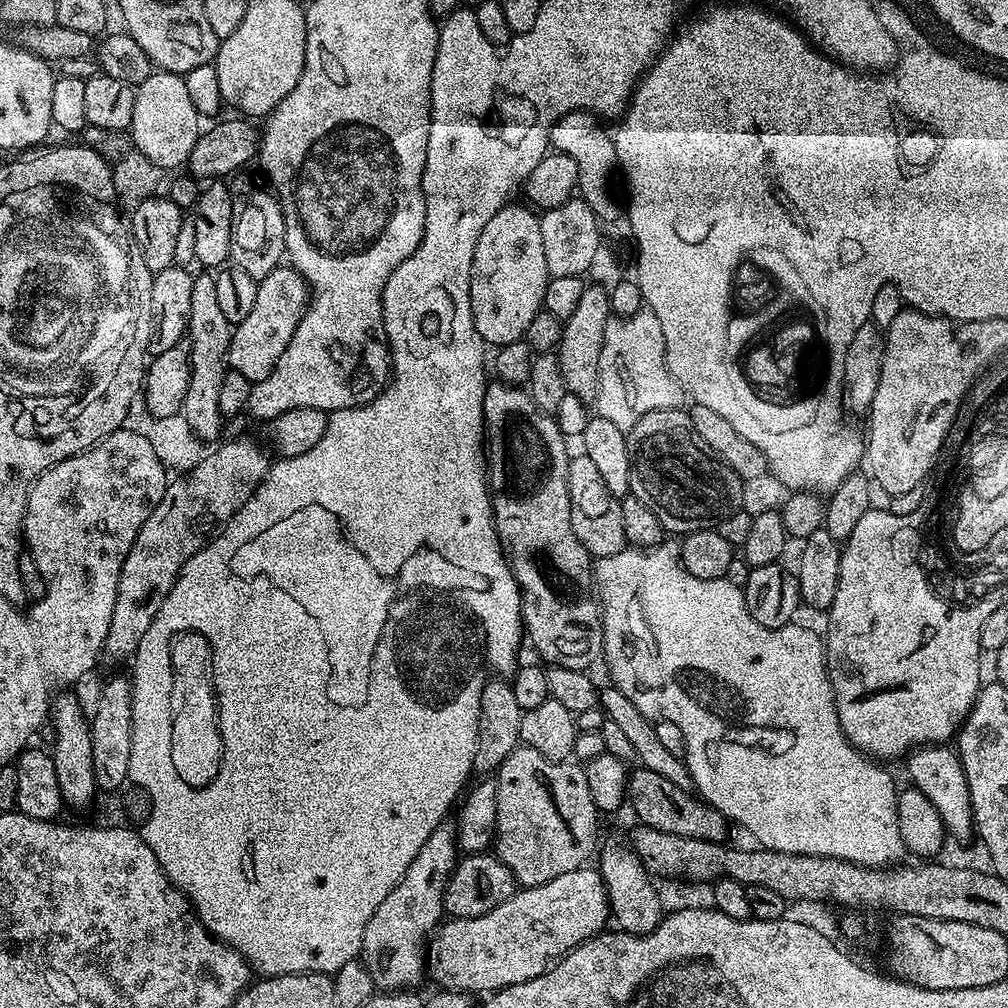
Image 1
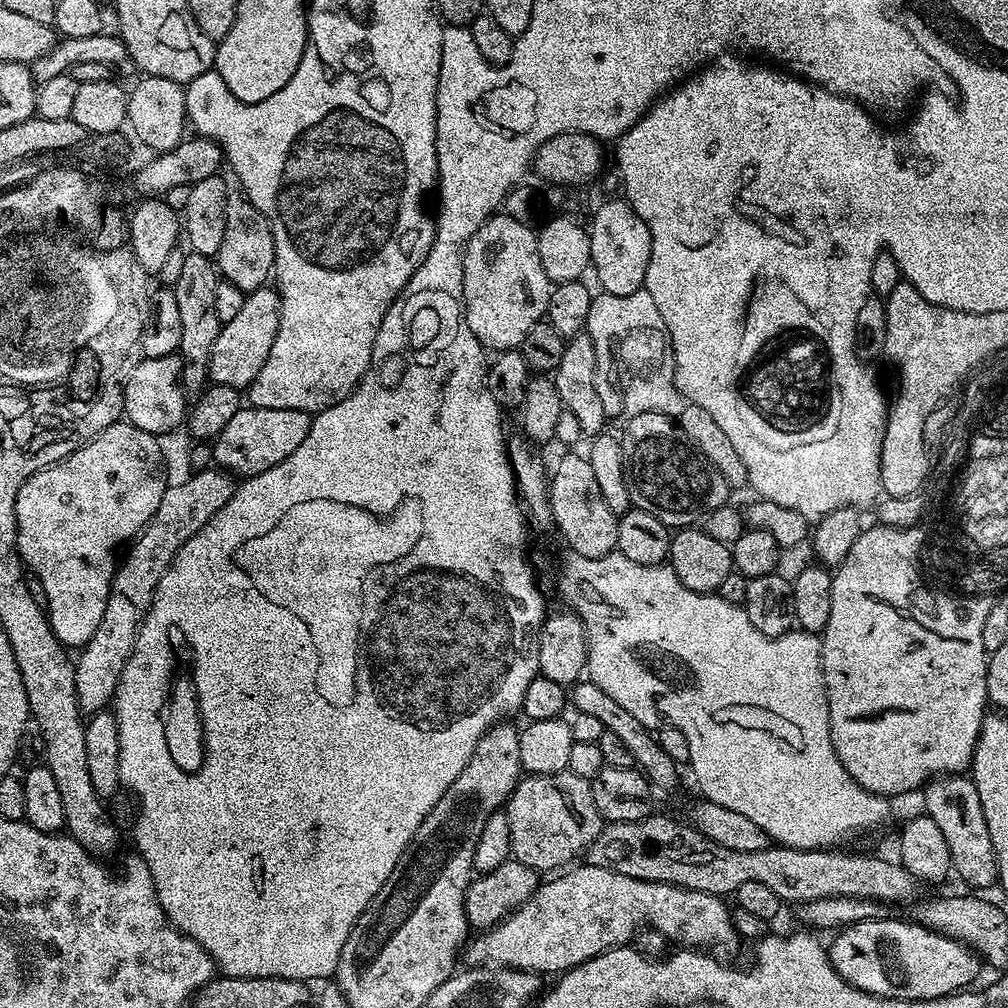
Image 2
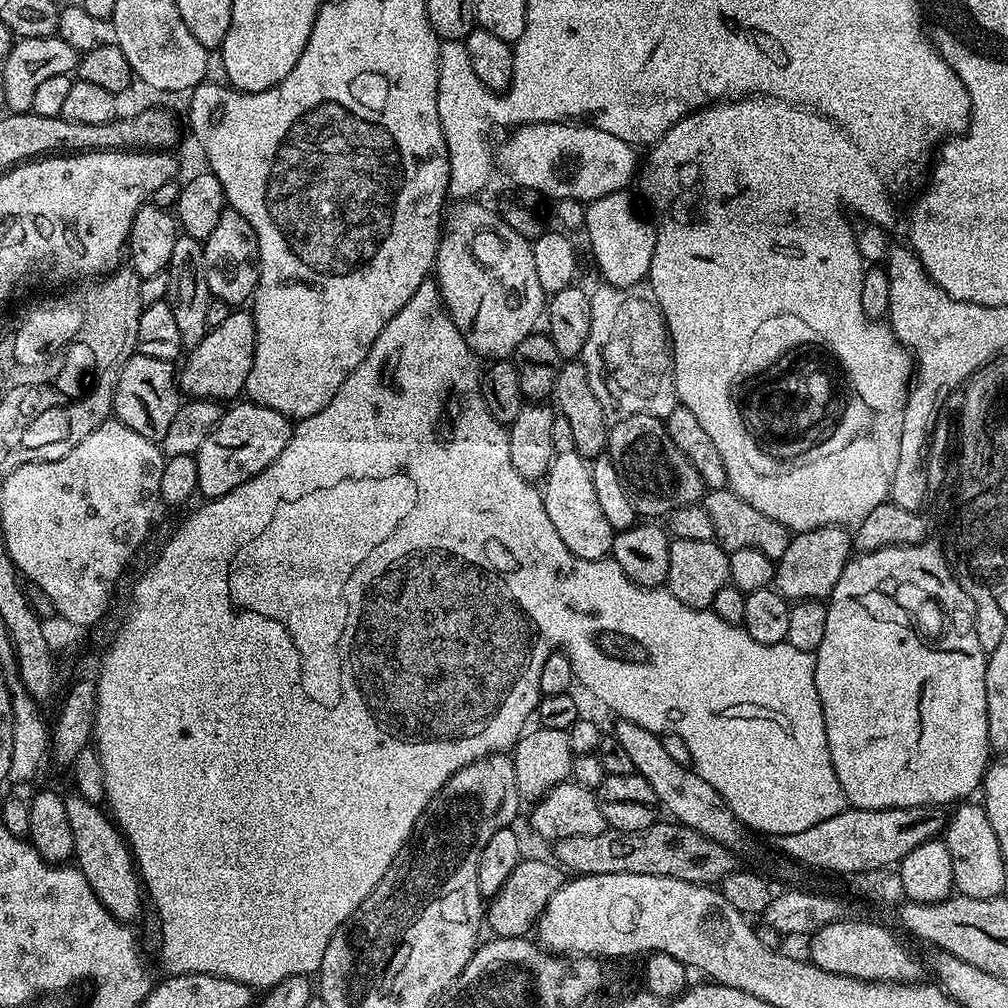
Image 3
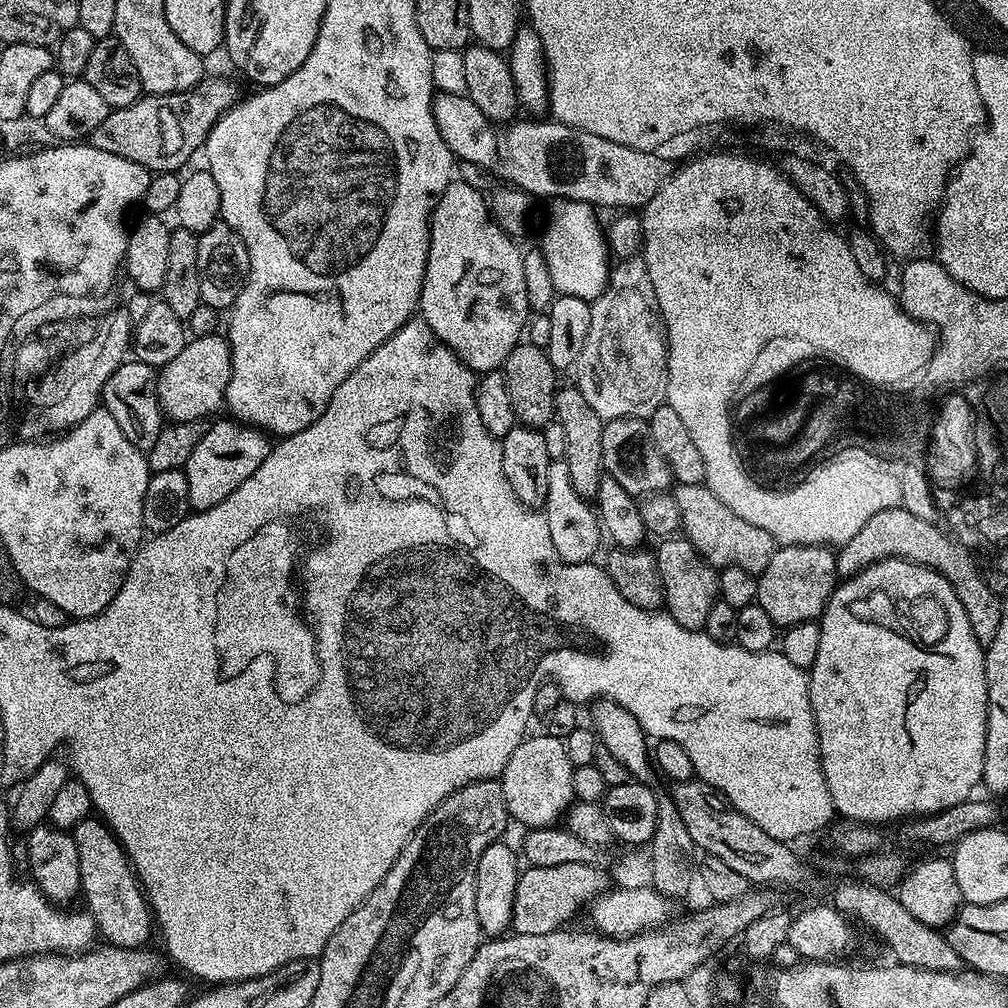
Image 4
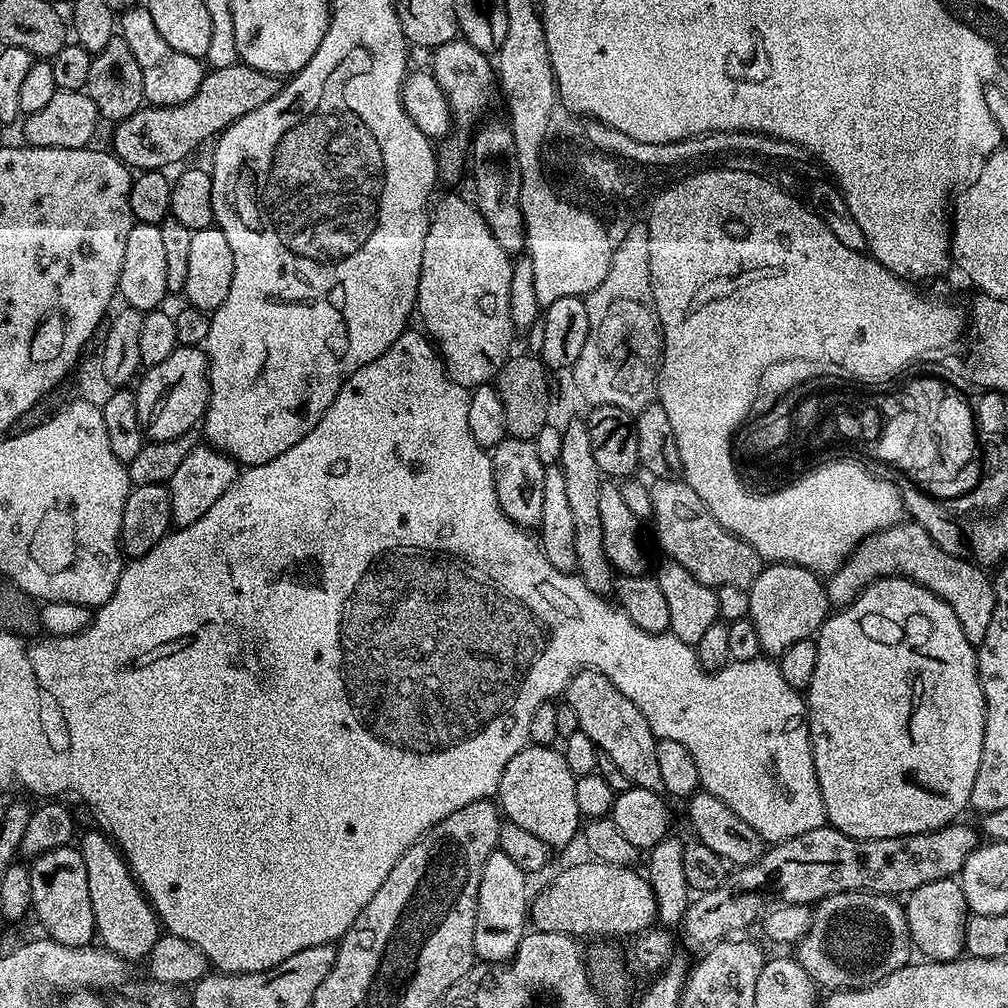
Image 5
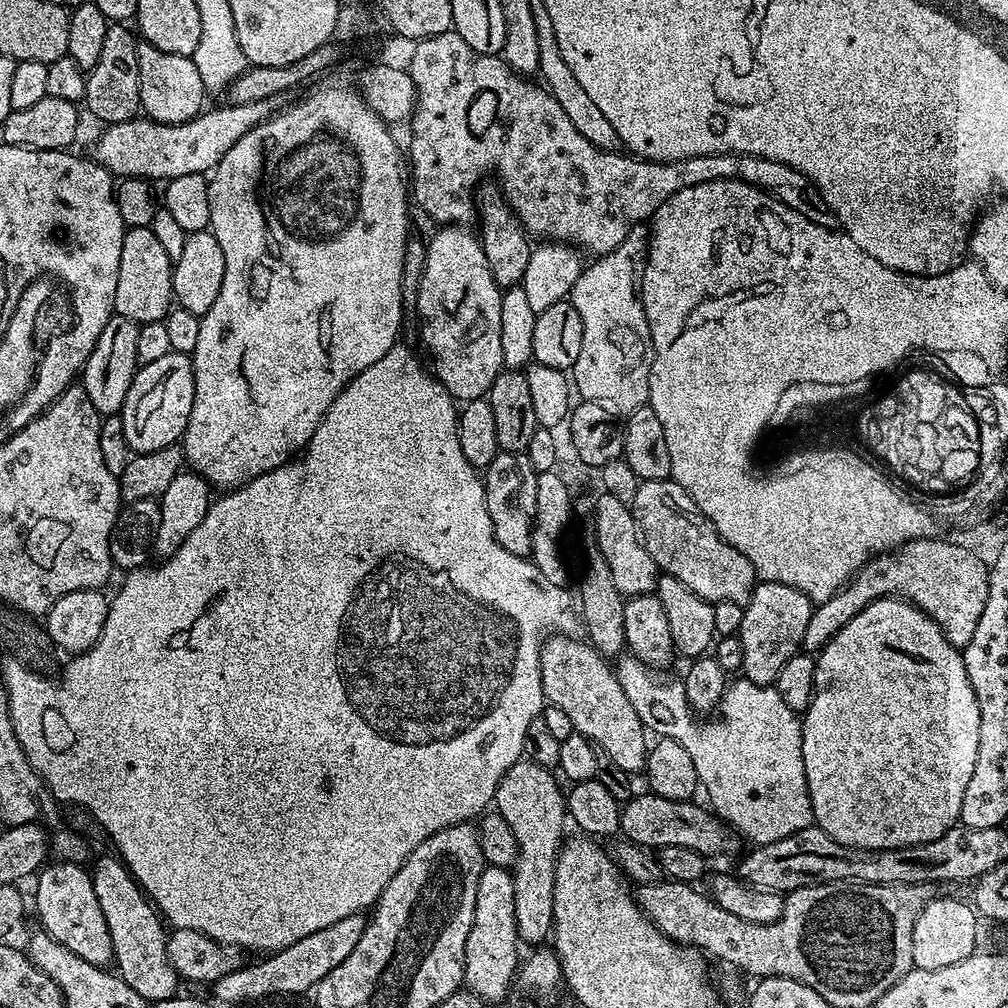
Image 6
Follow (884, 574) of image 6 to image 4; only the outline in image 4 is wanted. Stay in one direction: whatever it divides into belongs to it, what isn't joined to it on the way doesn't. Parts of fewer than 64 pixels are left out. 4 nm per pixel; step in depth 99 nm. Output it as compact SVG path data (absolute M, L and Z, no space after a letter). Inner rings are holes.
M902 506L880 510L870 521L854 534L850 542L837 551L836 571L841 579L856 576L869 566L884 560L908 560L925 568L940 572L948 581L949 587L962 602L963 609L970 621L971 632L985 648L994 640L1001 621L1001 610L1004 607L993 588L986 580L976 577L971 560L962 552L960 546L949 542L935 523L923 520L910 513Z

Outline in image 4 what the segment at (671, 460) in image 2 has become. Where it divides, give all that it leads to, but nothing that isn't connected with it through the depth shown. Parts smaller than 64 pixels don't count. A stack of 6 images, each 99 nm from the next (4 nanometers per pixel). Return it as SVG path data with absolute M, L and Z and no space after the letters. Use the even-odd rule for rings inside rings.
M638 416L604 421L602 462L605 473L612 476L622 490L637 498L645 498L652 493L667 493L674 484L670 466L654 446L647 419Z

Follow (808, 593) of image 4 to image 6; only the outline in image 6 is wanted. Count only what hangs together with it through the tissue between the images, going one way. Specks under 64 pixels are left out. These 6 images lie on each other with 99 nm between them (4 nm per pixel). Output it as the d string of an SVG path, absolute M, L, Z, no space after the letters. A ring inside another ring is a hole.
M769 580L757 583L752 597L744 605L744 617L738 633L742 642L743 679L755 684L775 685L782 666L801 651L813 609L810 597L790 586Z

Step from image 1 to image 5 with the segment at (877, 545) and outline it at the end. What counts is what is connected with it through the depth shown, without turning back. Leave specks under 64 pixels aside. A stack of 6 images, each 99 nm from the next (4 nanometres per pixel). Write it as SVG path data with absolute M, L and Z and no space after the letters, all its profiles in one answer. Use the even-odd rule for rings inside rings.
M886 576L874 581L848 605L833 611L814 639L818 650L818 666L814 666L814 678L810 678L810 686L806 690L806 711L814 770L827 823L850 838L873 840L933 832L963 817L960 815L970 805L974 778L978 778L978 766L982 762L984 691L976 665L976 648L966 640L954 610L930 589L912 579L905 576Z

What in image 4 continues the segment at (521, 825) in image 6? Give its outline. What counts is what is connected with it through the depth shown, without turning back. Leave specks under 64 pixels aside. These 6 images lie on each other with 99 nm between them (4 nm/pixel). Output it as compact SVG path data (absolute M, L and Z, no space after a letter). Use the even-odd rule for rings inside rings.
M547 734L539 735L529 735L520 743L518 750L514 750L514 754L510 754L510 762L506 762L503 772L498 777L502 786L502 794L506 794L506 806L508 807L509 817L515 823L517 820L518 823L525 824L523 827L528 830L553 827L559 821L556 819L559 816L561 819L574 803L572 795L573 766L566 754L564 741Z

